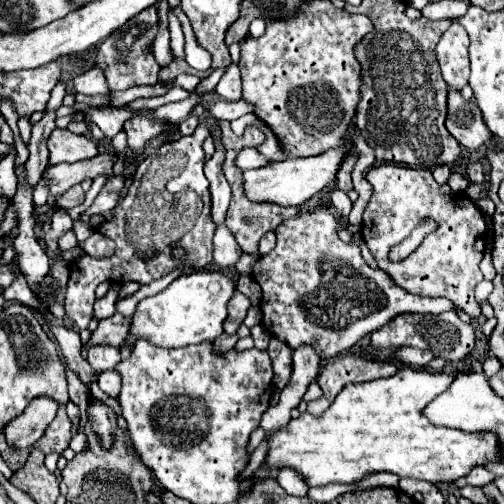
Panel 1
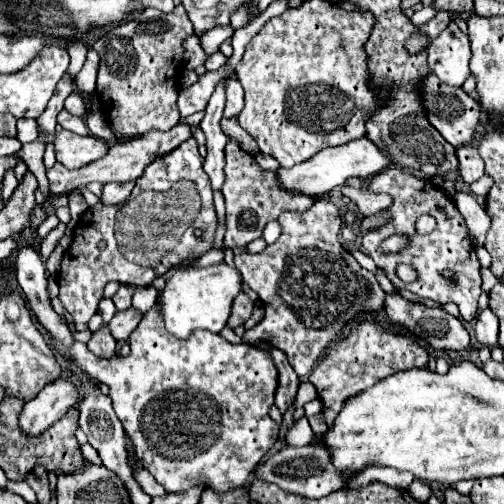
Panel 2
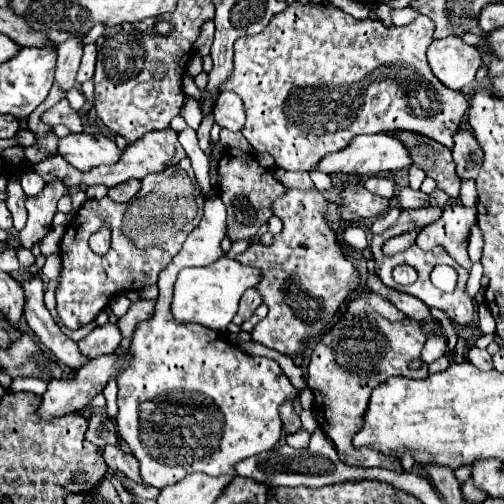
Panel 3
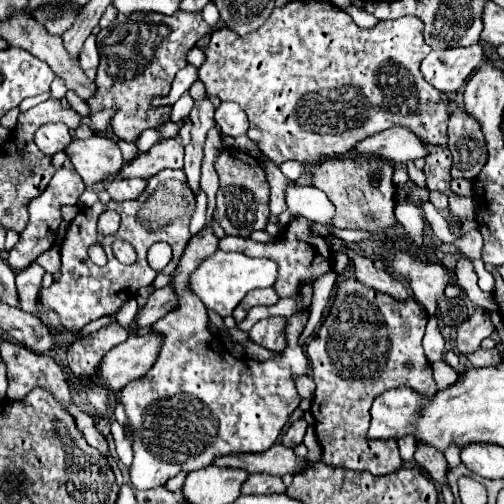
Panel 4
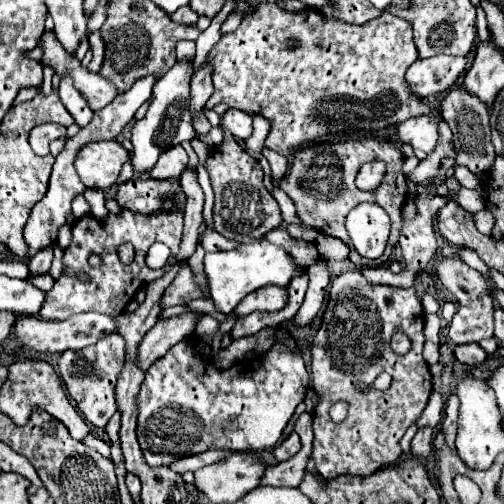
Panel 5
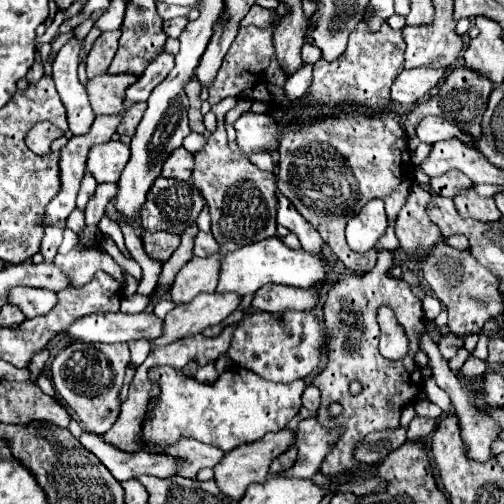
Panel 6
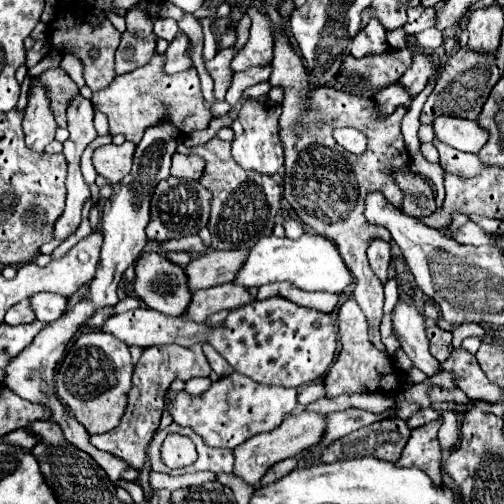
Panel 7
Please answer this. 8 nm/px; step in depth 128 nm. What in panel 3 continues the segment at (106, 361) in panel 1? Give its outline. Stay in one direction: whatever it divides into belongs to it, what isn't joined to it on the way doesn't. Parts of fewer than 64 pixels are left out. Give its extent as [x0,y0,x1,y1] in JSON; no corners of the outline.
[78,324,122,358]

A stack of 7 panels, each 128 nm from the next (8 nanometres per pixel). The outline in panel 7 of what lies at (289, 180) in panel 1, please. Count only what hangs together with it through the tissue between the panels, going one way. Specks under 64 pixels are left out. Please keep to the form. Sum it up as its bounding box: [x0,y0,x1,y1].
[434,116,488,154]

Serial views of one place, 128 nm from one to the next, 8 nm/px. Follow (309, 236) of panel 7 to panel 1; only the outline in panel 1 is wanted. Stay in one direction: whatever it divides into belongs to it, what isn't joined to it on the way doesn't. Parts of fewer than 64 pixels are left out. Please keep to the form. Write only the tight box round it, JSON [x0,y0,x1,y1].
[130,270,234,348]

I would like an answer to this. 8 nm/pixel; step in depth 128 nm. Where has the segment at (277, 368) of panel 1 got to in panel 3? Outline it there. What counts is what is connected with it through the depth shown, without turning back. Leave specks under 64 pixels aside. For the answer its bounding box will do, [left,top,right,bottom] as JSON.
[280,402,302,434]

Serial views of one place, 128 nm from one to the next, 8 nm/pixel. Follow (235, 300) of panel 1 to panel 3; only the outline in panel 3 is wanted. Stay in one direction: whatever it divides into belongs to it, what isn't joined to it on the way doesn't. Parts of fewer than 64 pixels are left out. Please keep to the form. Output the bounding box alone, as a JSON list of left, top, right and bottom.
[234,288,262,324]

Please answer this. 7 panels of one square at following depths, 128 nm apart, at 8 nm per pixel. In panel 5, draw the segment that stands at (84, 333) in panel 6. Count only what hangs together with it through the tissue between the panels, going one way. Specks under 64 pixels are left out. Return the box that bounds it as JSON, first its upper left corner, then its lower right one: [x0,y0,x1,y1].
[14,312,118,354]

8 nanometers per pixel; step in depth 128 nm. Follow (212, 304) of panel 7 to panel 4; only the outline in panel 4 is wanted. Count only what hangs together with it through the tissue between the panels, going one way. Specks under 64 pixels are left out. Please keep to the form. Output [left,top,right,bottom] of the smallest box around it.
[100,332,162,392]

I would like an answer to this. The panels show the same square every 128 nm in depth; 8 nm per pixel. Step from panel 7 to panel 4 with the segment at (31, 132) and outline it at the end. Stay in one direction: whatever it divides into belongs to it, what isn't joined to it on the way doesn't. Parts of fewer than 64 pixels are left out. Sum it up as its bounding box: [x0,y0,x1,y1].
[34,122,72,156]

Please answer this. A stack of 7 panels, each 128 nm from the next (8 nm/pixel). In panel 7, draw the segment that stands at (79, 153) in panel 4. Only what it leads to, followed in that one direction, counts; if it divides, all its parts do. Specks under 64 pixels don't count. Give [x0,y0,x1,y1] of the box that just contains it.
[92,142,136,184]

